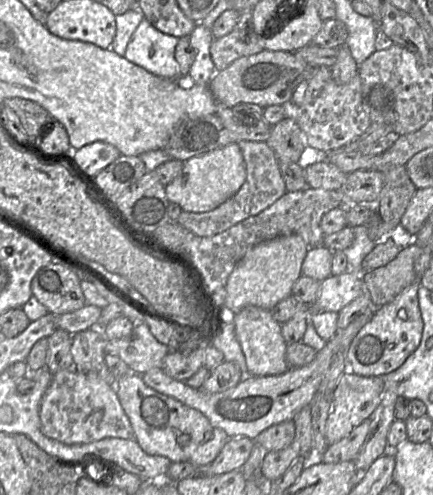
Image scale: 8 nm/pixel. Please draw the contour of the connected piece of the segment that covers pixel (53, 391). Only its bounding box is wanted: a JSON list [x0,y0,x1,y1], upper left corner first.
[39,366,134,445]

